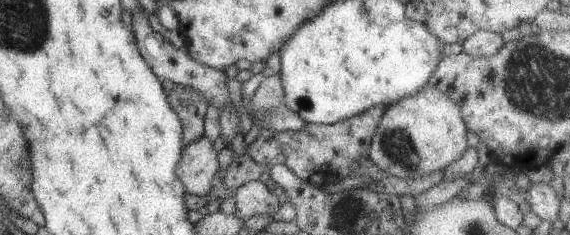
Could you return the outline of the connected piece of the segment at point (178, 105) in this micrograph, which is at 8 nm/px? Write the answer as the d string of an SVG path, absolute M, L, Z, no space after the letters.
M174 84L173 90L168 94L171 108L181 120L184 147L204 136L204 120L208 109L205 98L188 85Z

